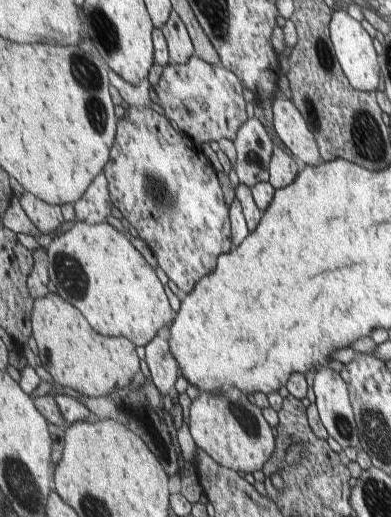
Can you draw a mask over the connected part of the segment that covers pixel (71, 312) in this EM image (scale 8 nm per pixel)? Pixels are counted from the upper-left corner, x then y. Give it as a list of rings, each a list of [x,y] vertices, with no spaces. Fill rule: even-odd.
[[[48,294],[35,300],[32,312],[32,334],[39,350],[41,366],[62,387],[78,391],[83,396],[104,397],[126,389],[140,372],[140,358],[133,344],[124,336],[104,336],[88,322],[76,306],[58,294]]]

